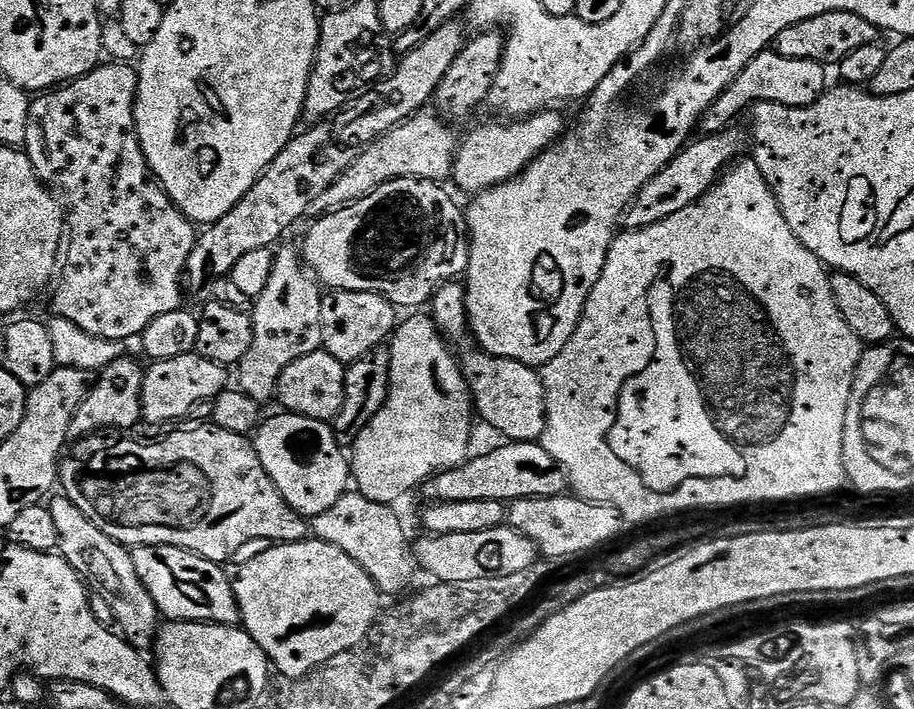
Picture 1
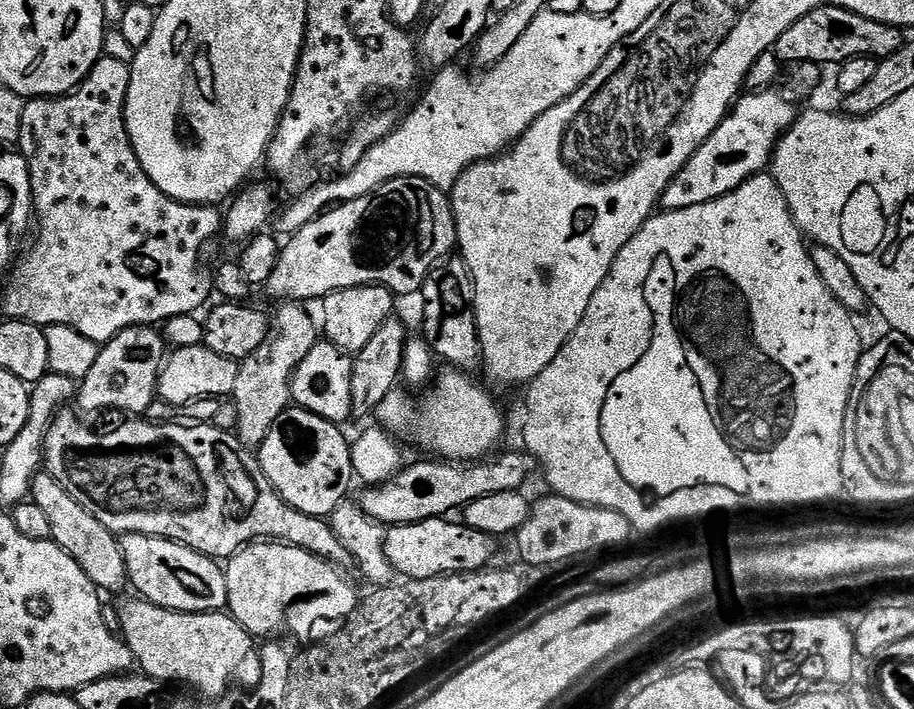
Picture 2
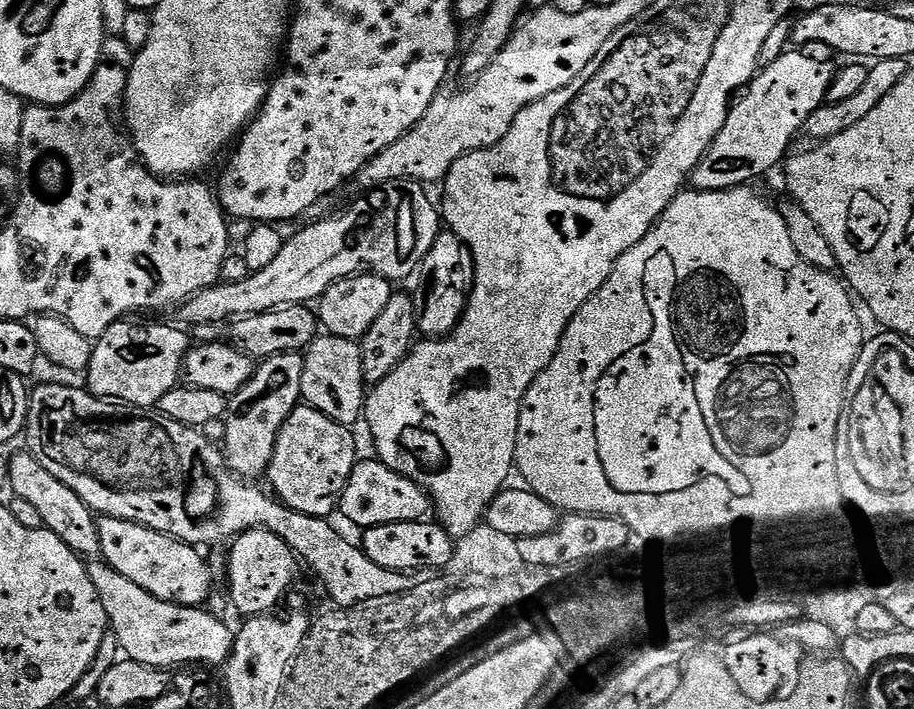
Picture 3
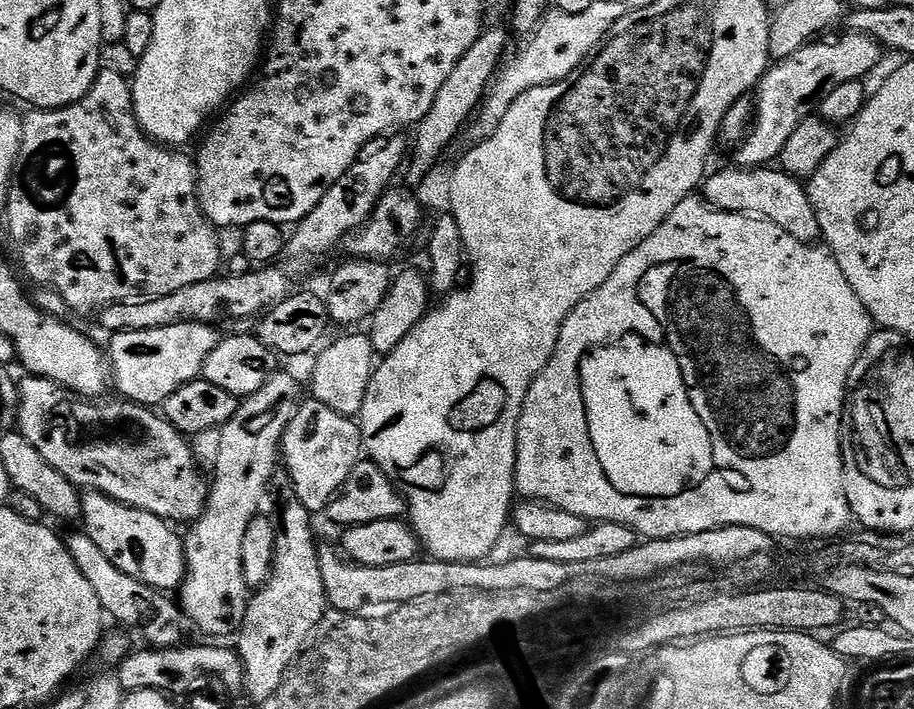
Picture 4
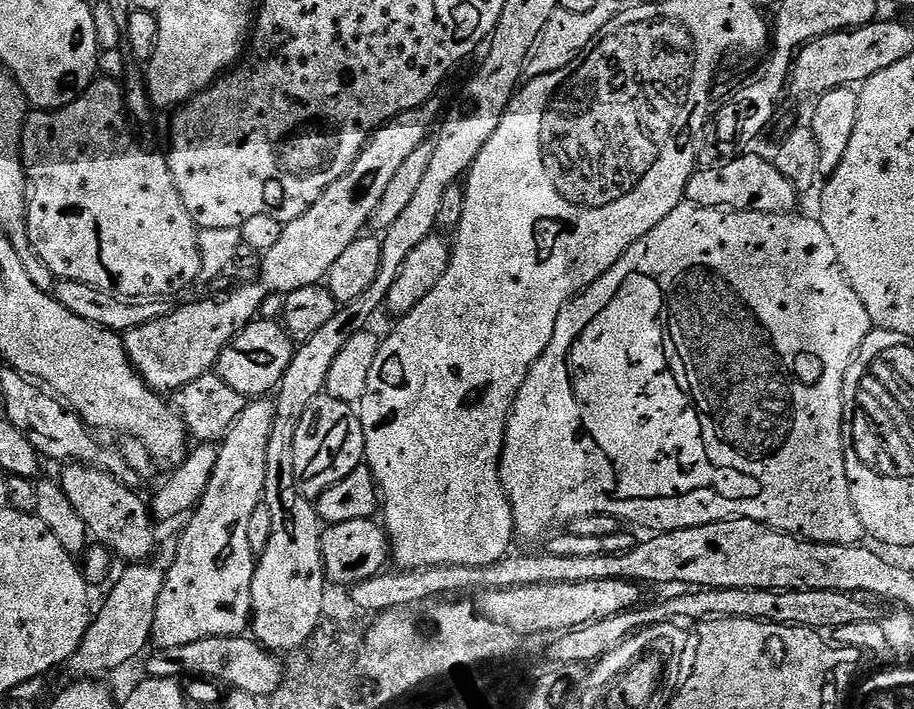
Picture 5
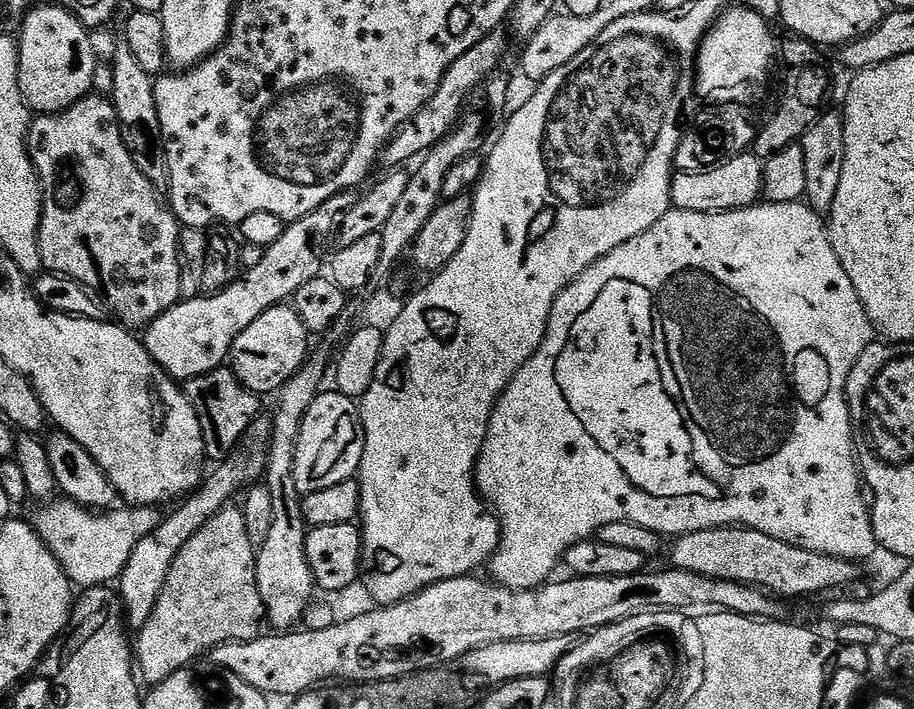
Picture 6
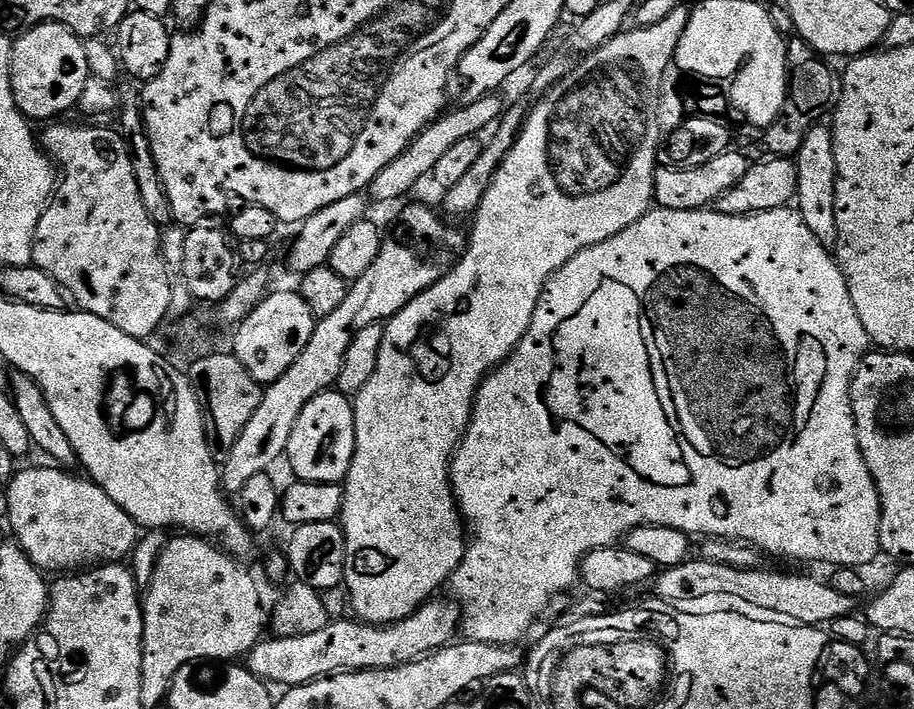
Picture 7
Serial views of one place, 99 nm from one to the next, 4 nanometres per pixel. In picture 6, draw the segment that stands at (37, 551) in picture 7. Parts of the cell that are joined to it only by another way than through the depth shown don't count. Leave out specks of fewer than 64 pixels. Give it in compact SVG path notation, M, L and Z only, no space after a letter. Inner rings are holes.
M53 498L41 508L44 509L34 519L36 533L42 542L46 542L54 558L58 558L73 585L84 590L119 581L136 543L153 532L164 517L163 511L156 506L116 506L111 510L93 510L67 498Z

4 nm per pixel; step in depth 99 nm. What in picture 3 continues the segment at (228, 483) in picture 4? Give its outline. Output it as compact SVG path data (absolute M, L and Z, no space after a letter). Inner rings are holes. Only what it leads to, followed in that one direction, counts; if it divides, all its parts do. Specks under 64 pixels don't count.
M299 352L270 356L255 365L250 382L246 382L246 386L242 386L242 390L236 393L234 400L240 405L237 408L235 405L227 417L222 451L237 476L256 478L252 476L263 477L267 473L278 434L286 418L290 418L290 414L301 403L303 369L304 358Z

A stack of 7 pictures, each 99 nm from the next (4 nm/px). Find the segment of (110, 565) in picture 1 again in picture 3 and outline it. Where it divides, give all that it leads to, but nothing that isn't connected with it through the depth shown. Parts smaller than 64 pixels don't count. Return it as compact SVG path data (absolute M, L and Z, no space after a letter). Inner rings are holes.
M21 450L10 456L7 487L12 488L11 495L15 499L31 502L42 517L44 527L58 534L58 538L62 538L62 542L66 542L66 546L70 546L77 556L96 558L101 555L98 520L92 509L82 502L82 498L78 498L78 494L74 494L74 490L70 490L70 486L66 486L66 482L58 482L58 478L54 478L54 474L50 474L50 470L46 470L32 452Z

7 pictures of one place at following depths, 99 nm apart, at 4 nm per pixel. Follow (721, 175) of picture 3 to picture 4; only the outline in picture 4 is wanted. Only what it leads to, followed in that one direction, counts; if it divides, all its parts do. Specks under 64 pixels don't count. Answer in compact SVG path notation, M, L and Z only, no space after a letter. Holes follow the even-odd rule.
M851 30L845 33L845 36L840 36L837 40L828 40L825 44L809 42L803 48L794 50L794 54L775 61L764 73L754 89L754 115L748 134L735 149L735 152L737 151L735 163L739 167L763 168L779 161L782 146L786 146L790 134L794 134L794 130L798 130L800 123L813 115L814 102L819 101L820 97L830 90L834 90L834 86L842 86L842 82L863 81L864 76L870 75L879 66L882 45L878 41Z

